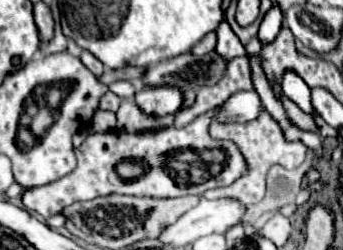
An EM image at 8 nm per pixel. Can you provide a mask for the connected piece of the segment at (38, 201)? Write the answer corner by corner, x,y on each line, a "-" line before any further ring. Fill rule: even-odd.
212,111
200,115
194,119
190,125
176,129
176,127
166,127
158,129
154,133
142,133
142,135
132,135
126,131
112,131
112,133
90,133
84,143
76,149
76,169
68,173
66,177
58,179
56,183
44,185
44,187
34,187
24,191
24,207
30,211
40,213
42,217
52,217
60,209
68,207
68,203
74,201
88,201
98,195
110,195
110,193
120,193
120,195
136,195
136,197
158,197
158,199
168,199
168,197
182,197
182,195
202,195
206,189
214,187
226,187
232,185
236,179
240,179
246,173
246,159
240,153
240,149
232,141
216,141
210,137
208,127
212,121
-
178,149
192,149
192,151
212,151
212,149
222,149
226,155
226,163
222,163
222,171
216,177
210,177
202,183
178,183
172,179
172,175
164,169
166,157
170,151
-
124,159
134,159
134,161
144,161
148,165
148,173
134,181
124,181
118,177
114,171
116,163

